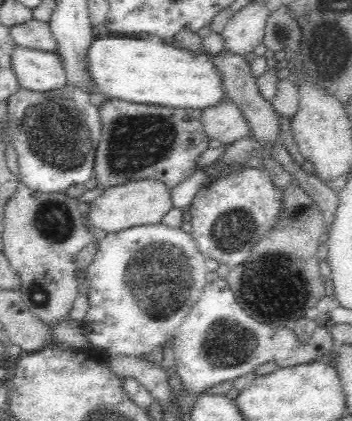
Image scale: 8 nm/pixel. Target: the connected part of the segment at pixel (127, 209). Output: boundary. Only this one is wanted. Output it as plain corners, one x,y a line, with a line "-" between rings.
143,179
107,187
89,203
86,219
93,231
112,233
133,228
133,226
155,225
173,207
169,187
161,184
161,181

